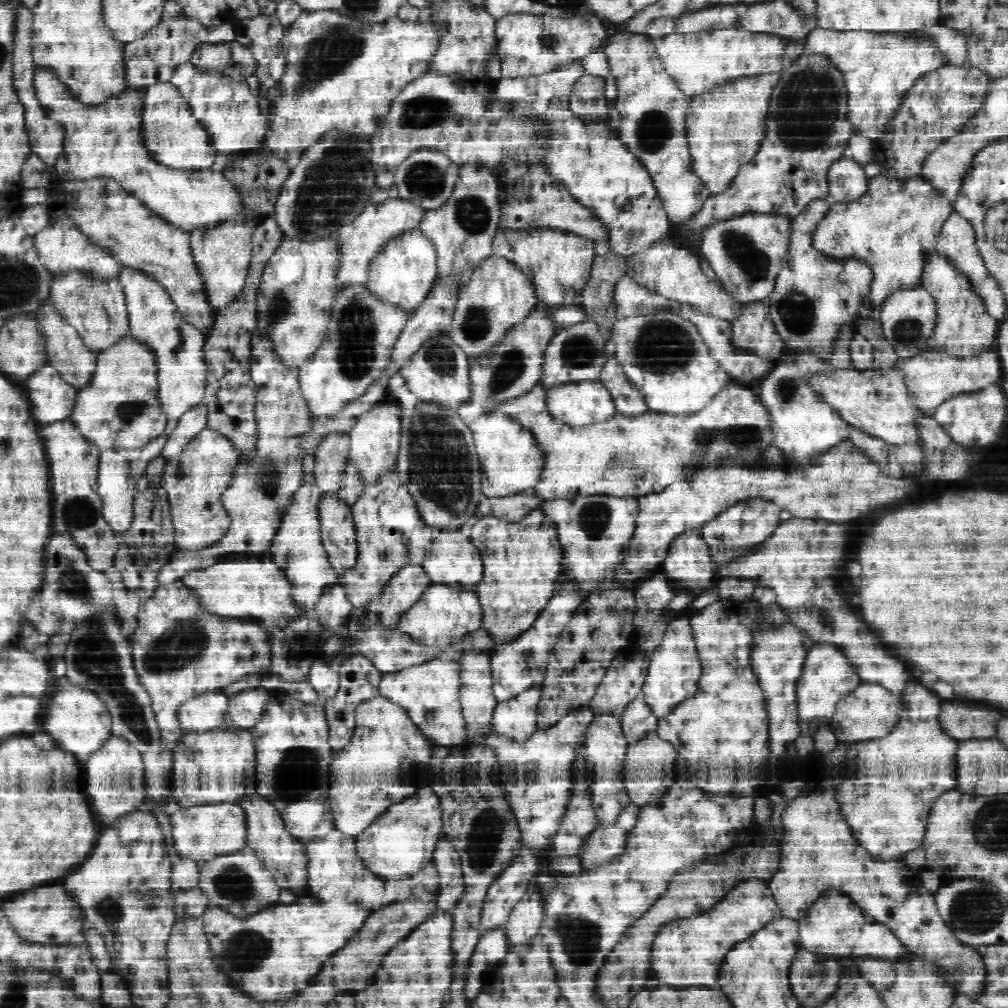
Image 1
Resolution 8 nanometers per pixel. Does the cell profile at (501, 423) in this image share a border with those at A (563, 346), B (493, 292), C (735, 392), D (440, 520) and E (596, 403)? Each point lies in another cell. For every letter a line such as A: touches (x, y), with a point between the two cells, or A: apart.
A: apart
B: apart
C: touches (533, 439)
D: touches (478, 460)
E: apart

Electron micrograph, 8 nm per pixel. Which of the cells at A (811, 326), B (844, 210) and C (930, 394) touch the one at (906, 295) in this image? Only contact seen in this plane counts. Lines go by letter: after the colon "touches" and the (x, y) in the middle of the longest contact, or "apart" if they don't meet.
A: apart
B: touches (891, 291)
C: touches (915, 354)

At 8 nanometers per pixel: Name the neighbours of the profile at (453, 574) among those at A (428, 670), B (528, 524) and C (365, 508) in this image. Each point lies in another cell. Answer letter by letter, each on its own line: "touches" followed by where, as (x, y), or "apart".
A: apart
B: touches (481, 559)
C: touches (430, 547)

